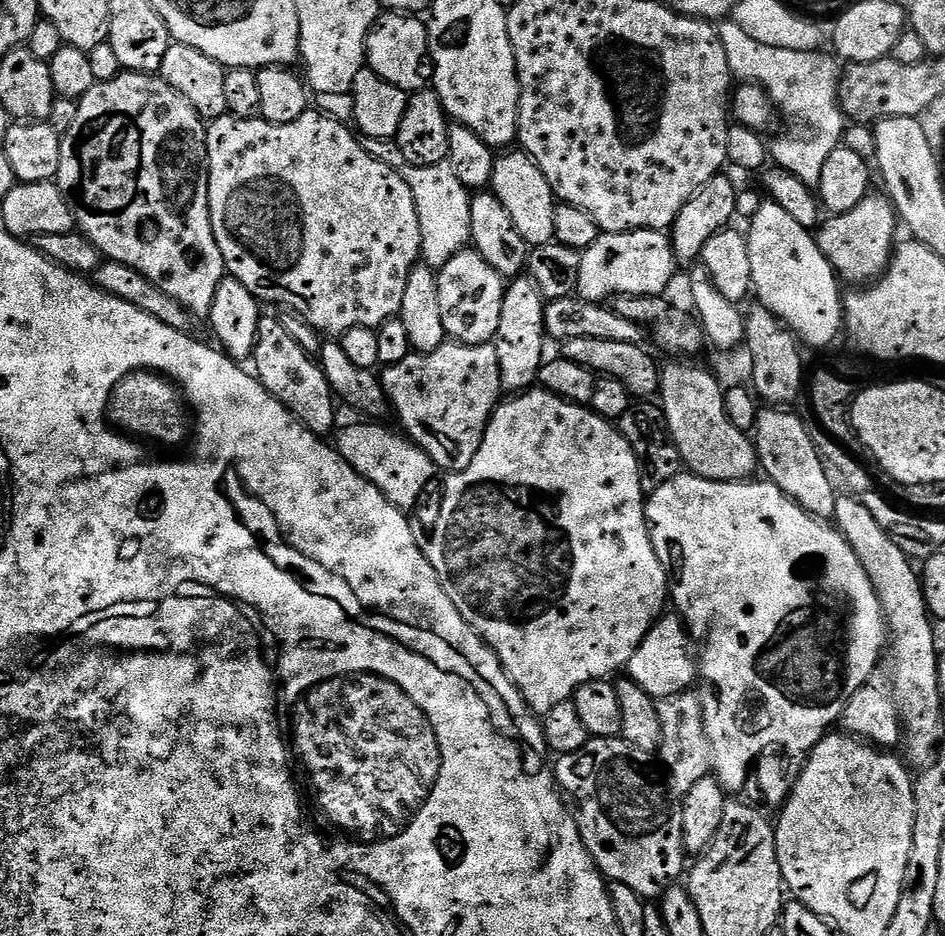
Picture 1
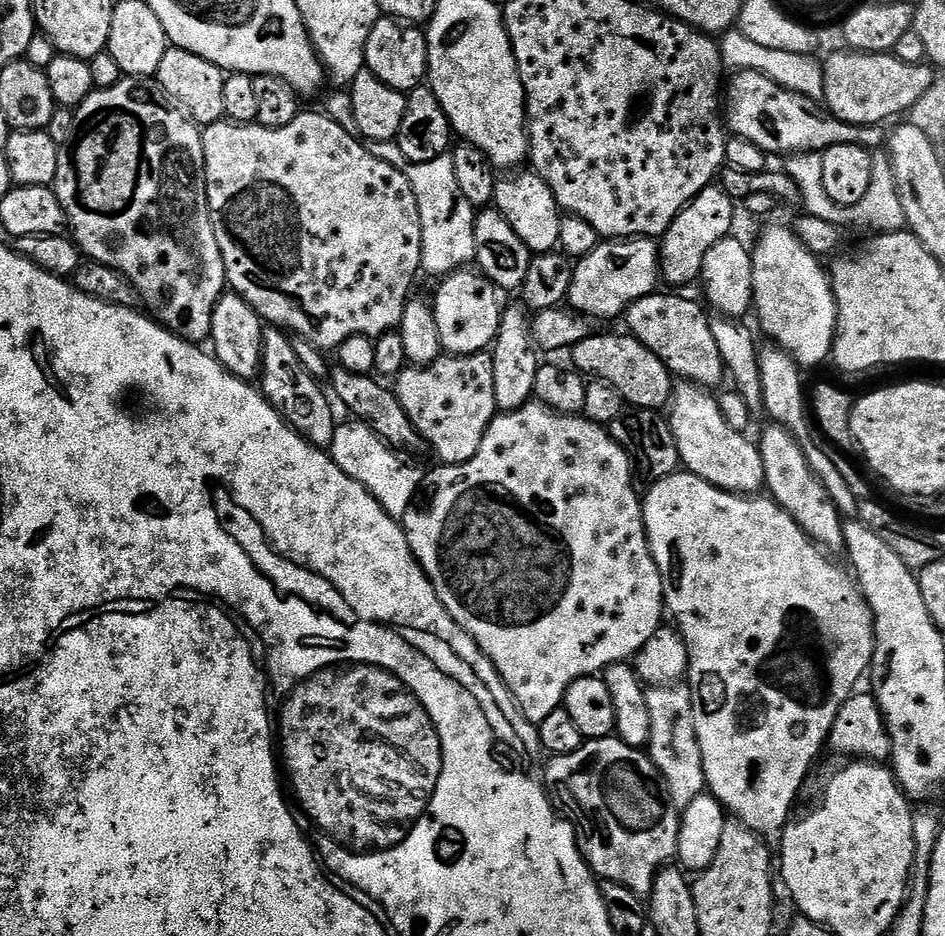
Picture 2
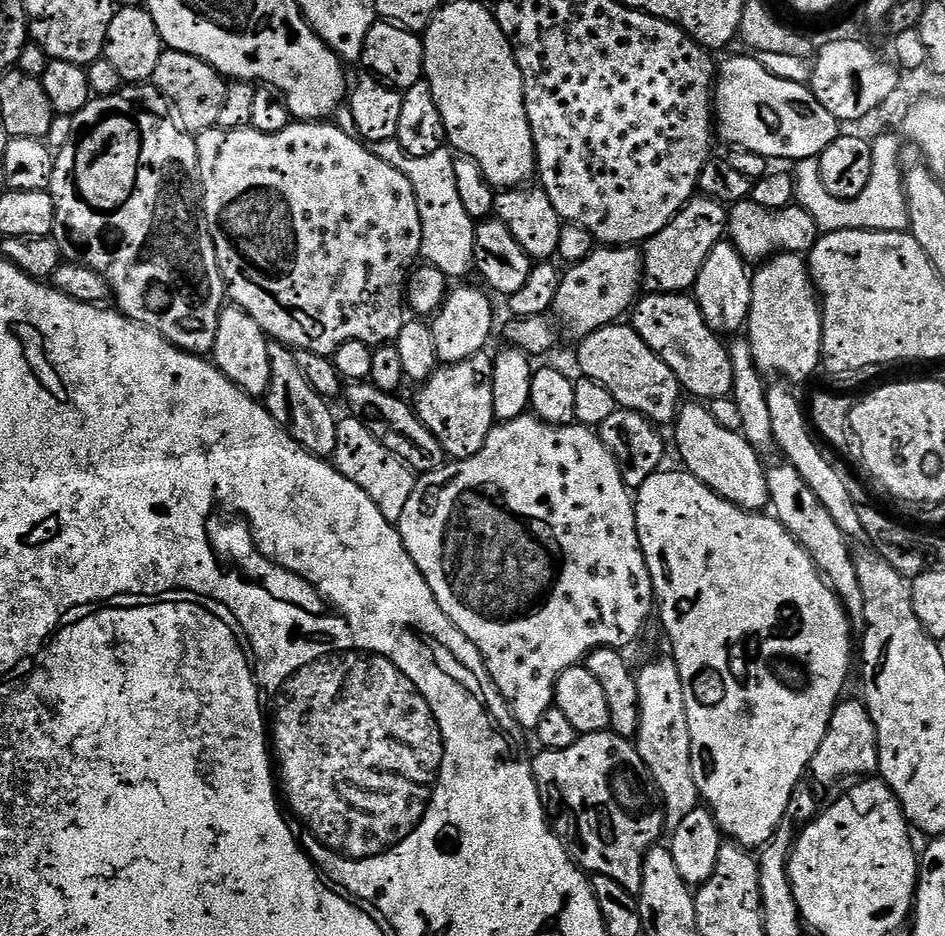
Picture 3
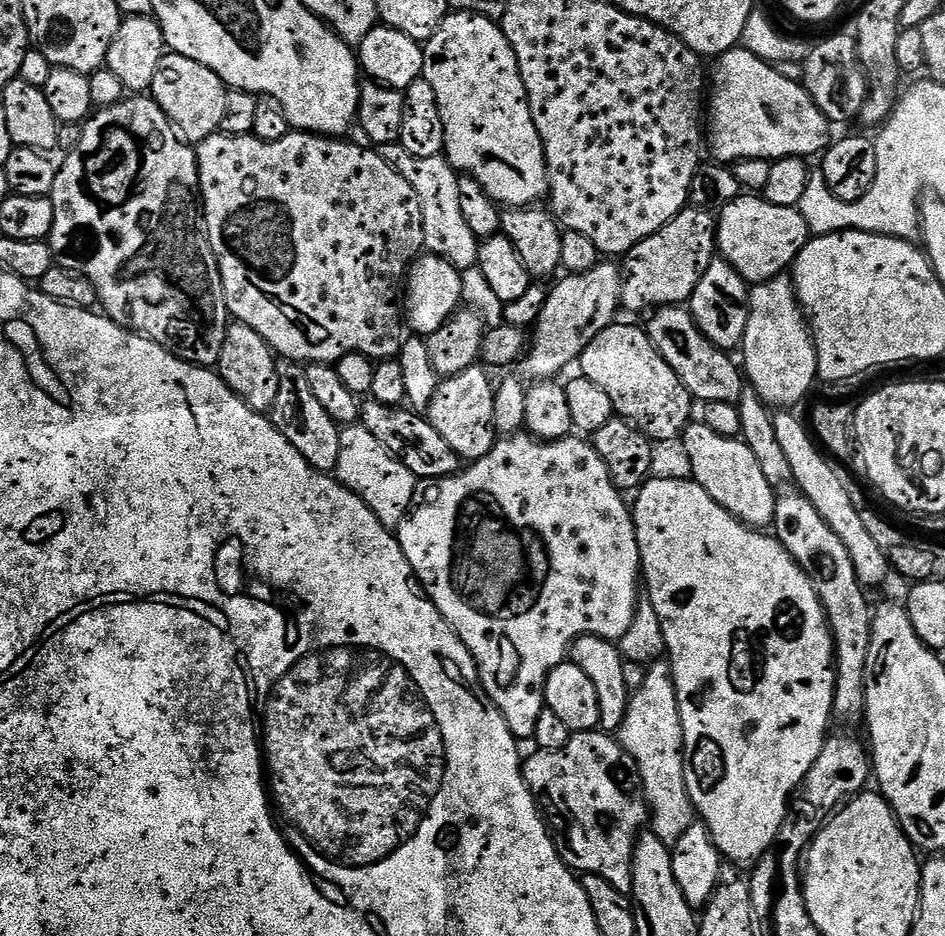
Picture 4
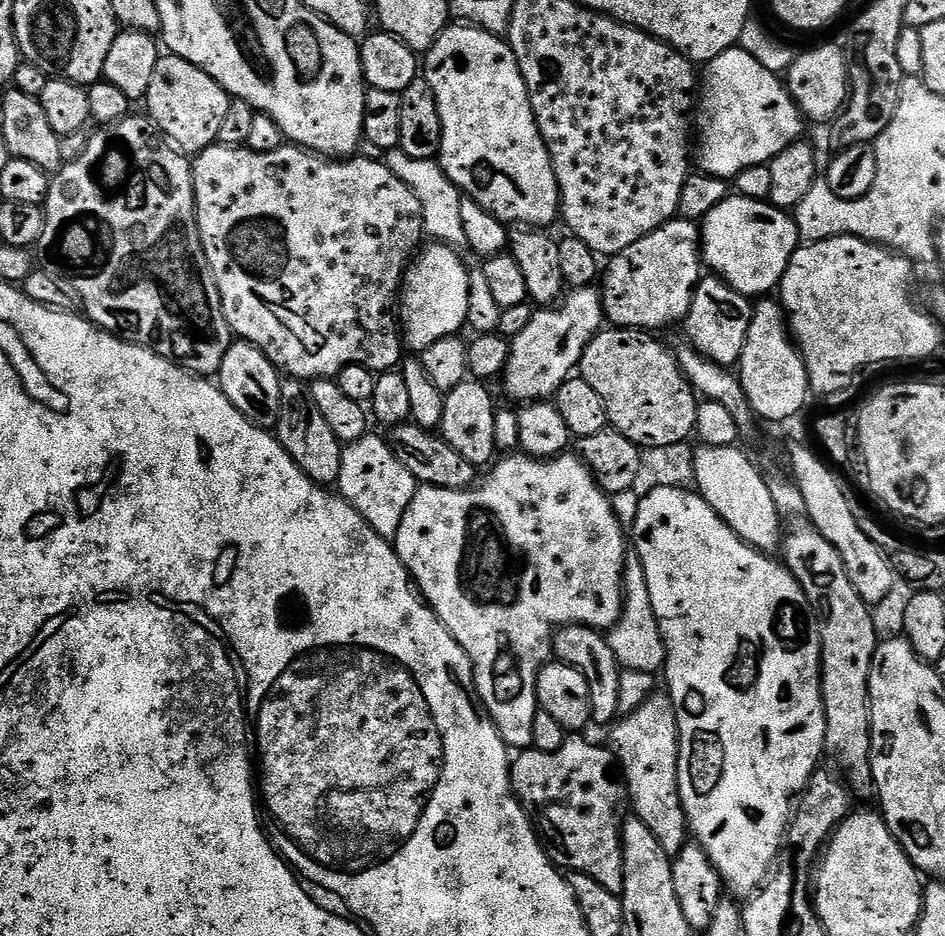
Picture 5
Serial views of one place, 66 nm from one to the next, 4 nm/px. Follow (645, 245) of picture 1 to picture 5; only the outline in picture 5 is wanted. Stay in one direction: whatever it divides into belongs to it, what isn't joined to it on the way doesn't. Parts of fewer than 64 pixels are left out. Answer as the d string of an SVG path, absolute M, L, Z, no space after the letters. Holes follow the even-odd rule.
M599 287L571 289L555 306L544 306L533 311L530 326L522 334L511 337L512 352L502 373L504 392L512 400L531 402L555 397L559 388L579 369L586 346L605 327L604 298Z

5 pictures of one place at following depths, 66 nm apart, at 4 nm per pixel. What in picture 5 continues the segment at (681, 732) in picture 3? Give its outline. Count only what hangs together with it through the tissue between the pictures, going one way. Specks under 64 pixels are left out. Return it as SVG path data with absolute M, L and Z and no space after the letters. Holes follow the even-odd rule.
M653 694L646 702L642 702L642 706L638 706L638 710L617 719L610 731L610 751L622 773L630 804L632 800L631 811L639 820L646 822L648 829L654 833L654 838L658 838L662 850L675 858L684 845L689 843L690 833L678 786L680 735L672 699L666 694Z

